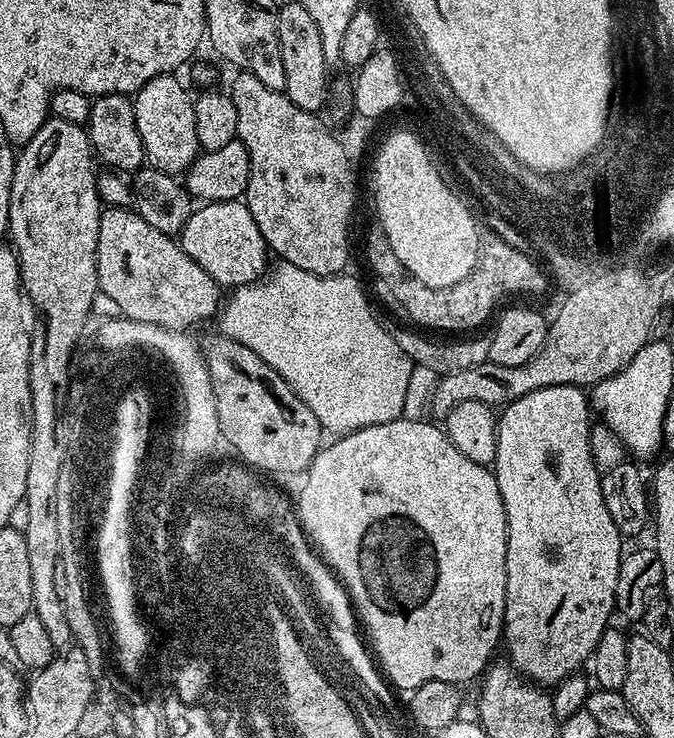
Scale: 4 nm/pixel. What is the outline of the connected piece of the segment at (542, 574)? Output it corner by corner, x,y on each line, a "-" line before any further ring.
573,384
566,386
550,386
542,390
534,390
534,394
526,394
514,402
503,405
496,422
496,463
494,471
498,490
502,494
502,502
508,519
508,541
506,542
506,610
504,611
503,639
508,640
508,652
511,663
517,672
540,686
556,686
561,680
579,673
598,646
598,638
610,626
608,620
616,612
616,587
618,586
618,570
622,555
622,537
618,526
614,526
614,518
610,518
610,510
602,502
601,471
596,467
592,451
588,445
590,435
590,400
584,388
575,388

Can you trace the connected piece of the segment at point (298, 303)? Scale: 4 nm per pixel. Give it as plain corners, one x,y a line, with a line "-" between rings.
280,262
277,265
277,268
275,265
267,275
257,280
255,284
246,284
242,288
235,289
229,295
232,297
229,300
227,297
223,301
222,307
218,312
218,321
220,320
219,331
223,335
229,336
231,340
242,342
242,346
254,350
254,354
258,354
258,358
262,358
262,362
266,362
274,369
292,387
294,394
298,398
302,398
302,402
306,402
306,406
310,406
314,418
318,418
321,429
325,433
336,432
332,434
347,434
349,432
356,432
359,428
369,428
375,424
385,424
391,420
401,419
405,415
404,403
408,400
408,387
412,384
414,363
395,342
393,333
389,329
384,329
376,321
376,316
372,313
371,306
368,305
368,296
364,293
363,286
354,277
348,276
349,274
319,276
318,274
310,274
306,270
298,270
298,266
293,264

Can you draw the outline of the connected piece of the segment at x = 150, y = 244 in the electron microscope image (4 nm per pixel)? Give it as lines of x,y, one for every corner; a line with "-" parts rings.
105,207
100,213
98,222
98,250
96,251
96,273
100,283
99,291
104,292
120,307
121,317
150,322
154,326
169,327
170,322
176,322
183,308
192,308
196,316
217,315
222,304
221,285
217,284
194,258
190,258
181,250
179,243
173,237
162,234
162,230
154,230
150,222
146,222
131,207

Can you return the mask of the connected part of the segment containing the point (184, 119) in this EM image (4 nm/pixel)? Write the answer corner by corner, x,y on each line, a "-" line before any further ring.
175,75
159,76
146,82
134,93
134,122
138,122
138,134
142,134
145,161
151,167
179,177
187,173
202,149
198,142
198,130
194,126
193,97
176,81

